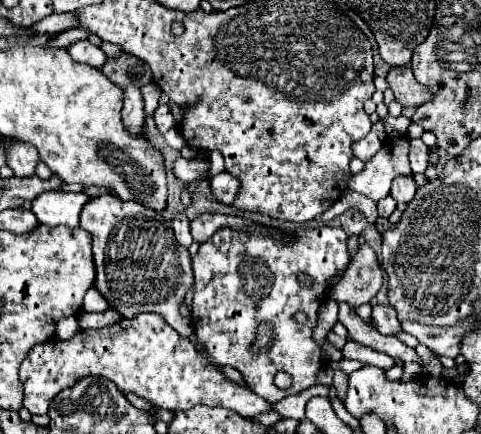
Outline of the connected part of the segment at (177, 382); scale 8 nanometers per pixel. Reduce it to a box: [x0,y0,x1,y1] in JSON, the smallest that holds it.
[20,313,270,417]

